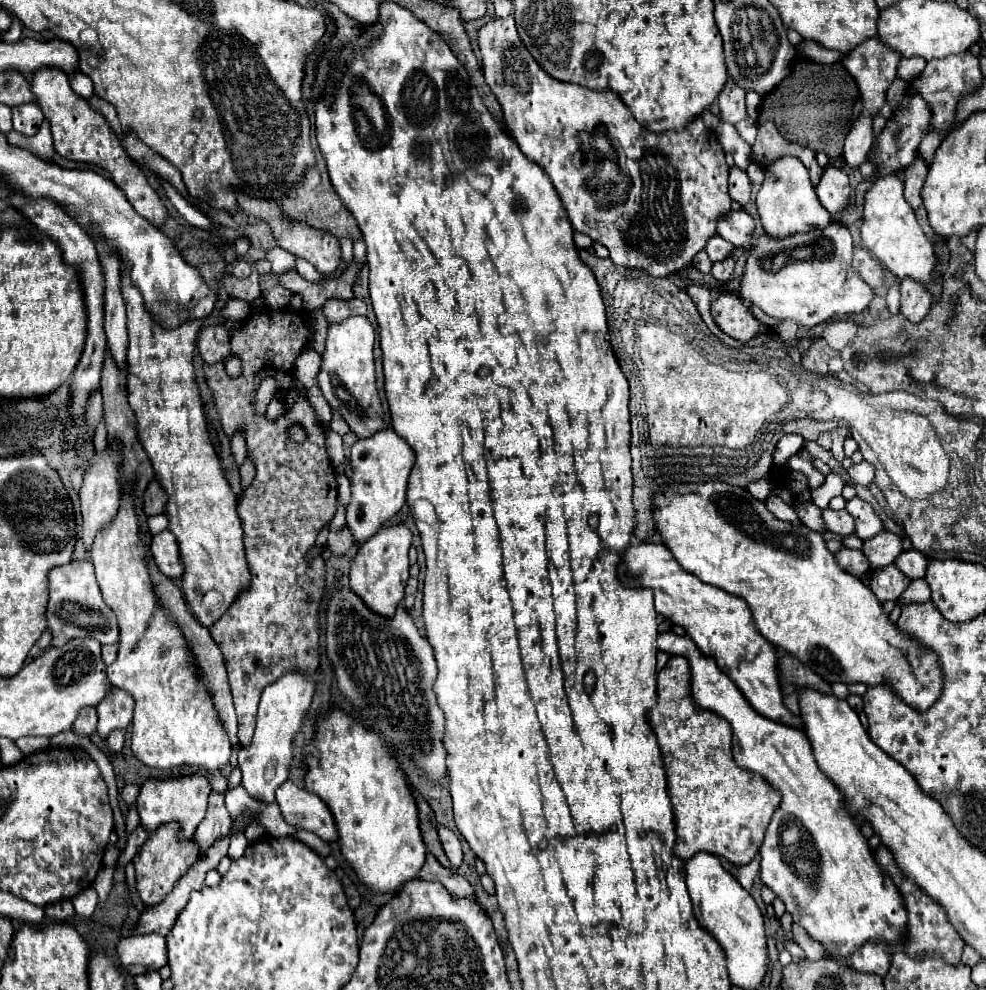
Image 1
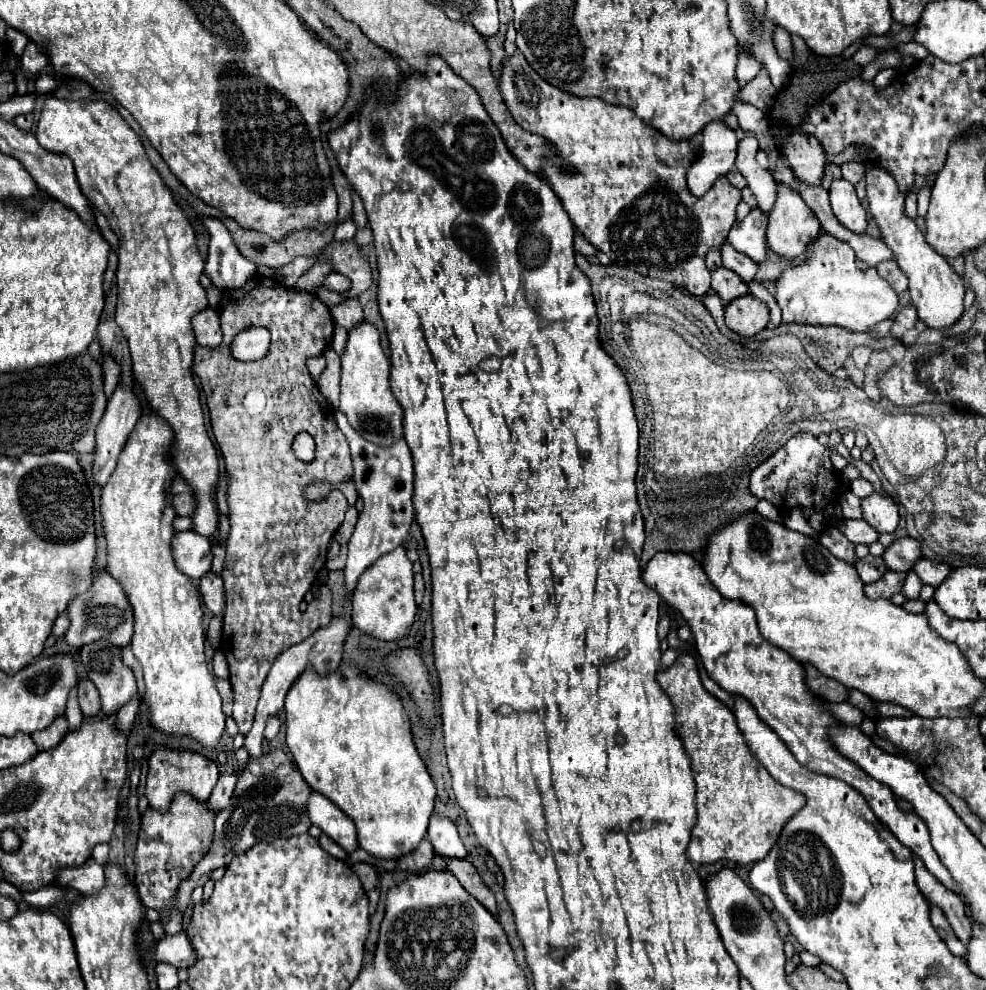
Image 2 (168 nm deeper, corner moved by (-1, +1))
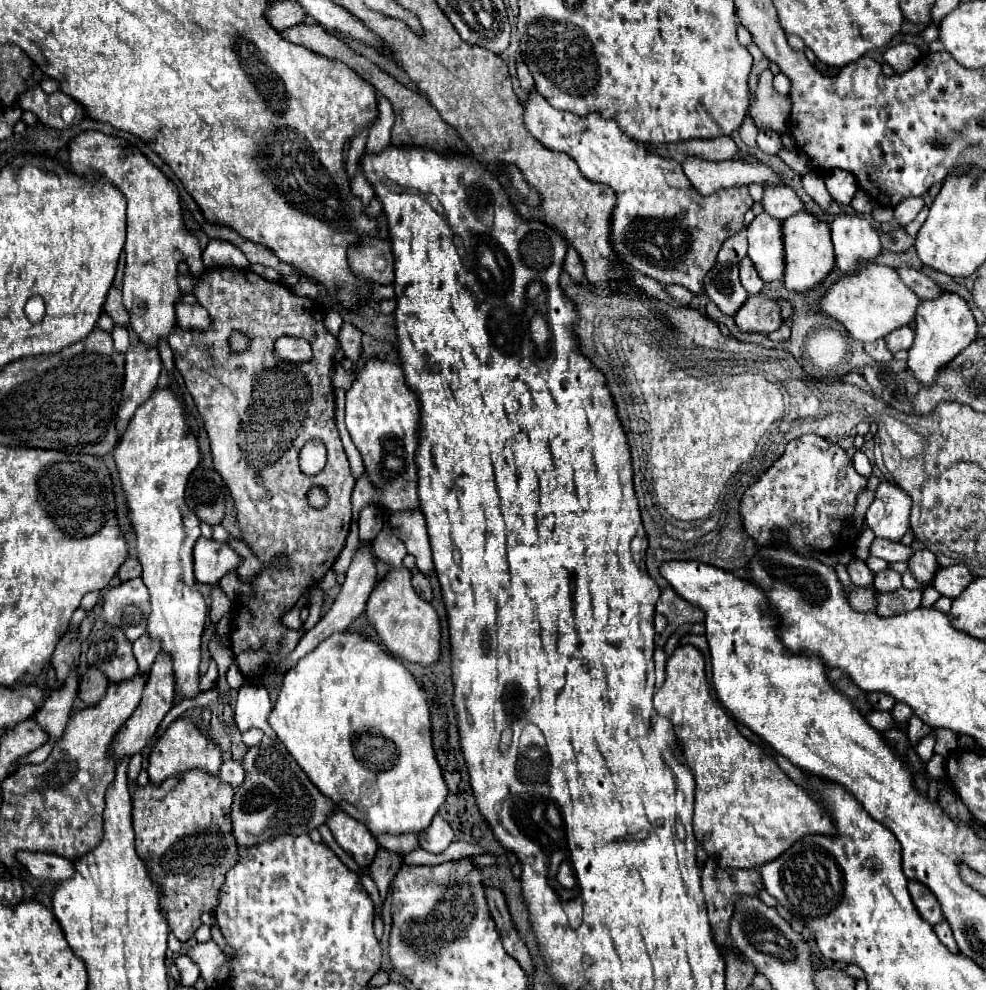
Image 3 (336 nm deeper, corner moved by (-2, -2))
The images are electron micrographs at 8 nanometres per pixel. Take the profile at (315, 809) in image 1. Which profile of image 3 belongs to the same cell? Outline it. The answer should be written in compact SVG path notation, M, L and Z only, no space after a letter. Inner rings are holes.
M336 810L328 816L326 826L334 834L340 848L344 852L352 854L352 858L358 866L368 866L372 862L372 858L378 850L378 842L376 842L376 838L372 838L372 834L368 834L368 828L364 824L356 822L342 810Z

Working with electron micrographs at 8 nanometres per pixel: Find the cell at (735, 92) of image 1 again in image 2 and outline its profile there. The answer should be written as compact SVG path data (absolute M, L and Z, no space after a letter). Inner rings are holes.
M739 99L733 105L733 113L739 119L739 127L743 131L755 133L755 135L769 135L769 123L767 123L767 115L763 111L759 111L757 107L749 105L749 103L741 103Z

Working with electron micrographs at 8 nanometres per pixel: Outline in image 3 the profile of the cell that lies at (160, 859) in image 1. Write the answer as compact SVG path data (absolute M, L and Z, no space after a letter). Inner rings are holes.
M190 770L188 774L180 774L180 778L168 778L168 782L162 782L160 786L148 784L134 794L132 824L136 832L136 852L146 864L150 878L160 886L162 916L180 942L188 942L194 936L196 928L202 924L200 912L214 910L226 872L236 864L236 858L240 858L238 846L230 834L228 810L232 796L234 790L230 786L224 786L218 778L208 778L202 770Z

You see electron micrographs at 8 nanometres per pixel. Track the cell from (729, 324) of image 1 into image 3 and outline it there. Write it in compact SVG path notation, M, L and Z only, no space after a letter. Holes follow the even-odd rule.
M764 294L748 296L742 308L734 314L734 322L742 332L770 334L778 330L782 324L780 306L774 298L764 296Z

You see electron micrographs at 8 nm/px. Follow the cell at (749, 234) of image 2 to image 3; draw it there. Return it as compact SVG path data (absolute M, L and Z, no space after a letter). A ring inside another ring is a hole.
M760 214L746 226L748 256L764 282L782 280L784 248L780 242L780 222L768 214Z

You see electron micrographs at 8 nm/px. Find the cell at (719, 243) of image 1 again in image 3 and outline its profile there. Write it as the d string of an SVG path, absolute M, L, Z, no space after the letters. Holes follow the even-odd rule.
M746 256L738 266L740 266L740 280L742 280L742 286L748 290L748 294L750 294L750 296L760 294L764 282L762 282L762 278L758 276L758 272L756 272L752 260Z

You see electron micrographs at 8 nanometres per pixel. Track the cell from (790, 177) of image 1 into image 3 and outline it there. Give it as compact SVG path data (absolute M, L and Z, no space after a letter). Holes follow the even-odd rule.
M800 210L782 220L782 244L784 244L784 284L790 292L806 292L814 288L834 268L830 226L820 224L818 218L806 210Z

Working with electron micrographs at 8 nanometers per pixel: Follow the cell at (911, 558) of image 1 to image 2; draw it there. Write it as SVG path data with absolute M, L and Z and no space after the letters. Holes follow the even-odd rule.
M923 557L923 559L919 559L919 561L915 563L913 571L921 577L921 581L923 581L925 585L939 587L939 583L943 583L943 579L947 579L951 567L949 567L947 563L943 563L943 567L941 567L941 565L937 565L937 563L933 563L933 561L929 561L929 559Z

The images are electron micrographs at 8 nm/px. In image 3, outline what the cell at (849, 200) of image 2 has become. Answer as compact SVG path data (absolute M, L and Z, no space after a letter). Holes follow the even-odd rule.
M840 212L838 216L834 216L830 228L836 266L842 272L854 270L860 262L866 262L880 252L878 232L860 214Z

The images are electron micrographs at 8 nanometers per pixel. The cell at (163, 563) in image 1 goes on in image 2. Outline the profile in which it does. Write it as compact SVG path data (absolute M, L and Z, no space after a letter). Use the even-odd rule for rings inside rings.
M195 531L177 533L173 537L173 555L177 567L189 579L201 579L211 569L211 539Z

